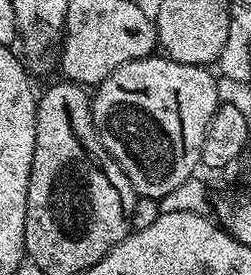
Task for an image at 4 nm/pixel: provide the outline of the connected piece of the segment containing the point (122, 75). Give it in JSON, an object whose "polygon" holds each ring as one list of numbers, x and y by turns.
{"polygon":[[153,54,118,66,114,74,95,85,91,97,96,133,130,178,137,196,160,201,194,176,206,130,222,103,212,72,202,64,183,64]]}

